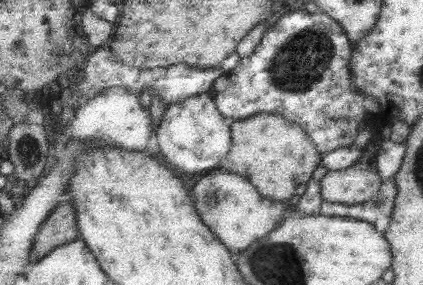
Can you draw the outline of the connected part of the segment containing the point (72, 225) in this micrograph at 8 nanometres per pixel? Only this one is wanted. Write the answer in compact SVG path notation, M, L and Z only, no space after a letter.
M72 200L60 203L52 211L52 215L48 215L44 225L38 229L30 263L36 264L56 247L80 239L80 228L76 217L76 206L72 204Z

